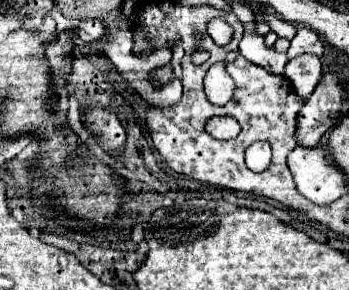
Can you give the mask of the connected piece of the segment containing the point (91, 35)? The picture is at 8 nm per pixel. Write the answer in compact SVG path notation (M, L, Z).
M81 20L77 24L79 28L79 38L85 40L85 42L91 42L91 40L99 40L103 34L105 34L105 26L103 26L103 20Z

